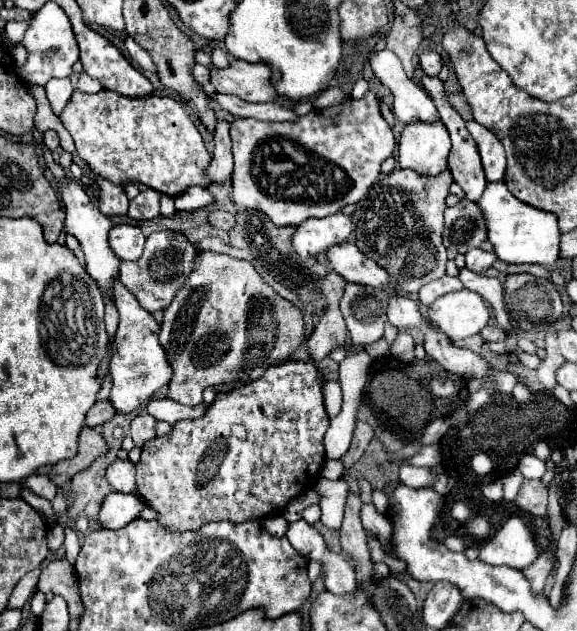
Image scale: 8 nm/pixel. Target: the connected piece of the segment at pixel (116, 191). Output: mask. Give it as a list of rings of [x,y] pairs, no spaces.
[[[79,165],[83,169],[83,175],[91,177],[97,185],[99,185],[99,191],[101,191],[101,197],[99,197],[99,209],[103,215],[107,217],[113,217],[113,215],[127,215],[127,205],[129,205],[129,199],[123,191],[121,185],[115,185],[103,177],[97,177],[95,173],[91,173],[89,167],[85,165]]]

